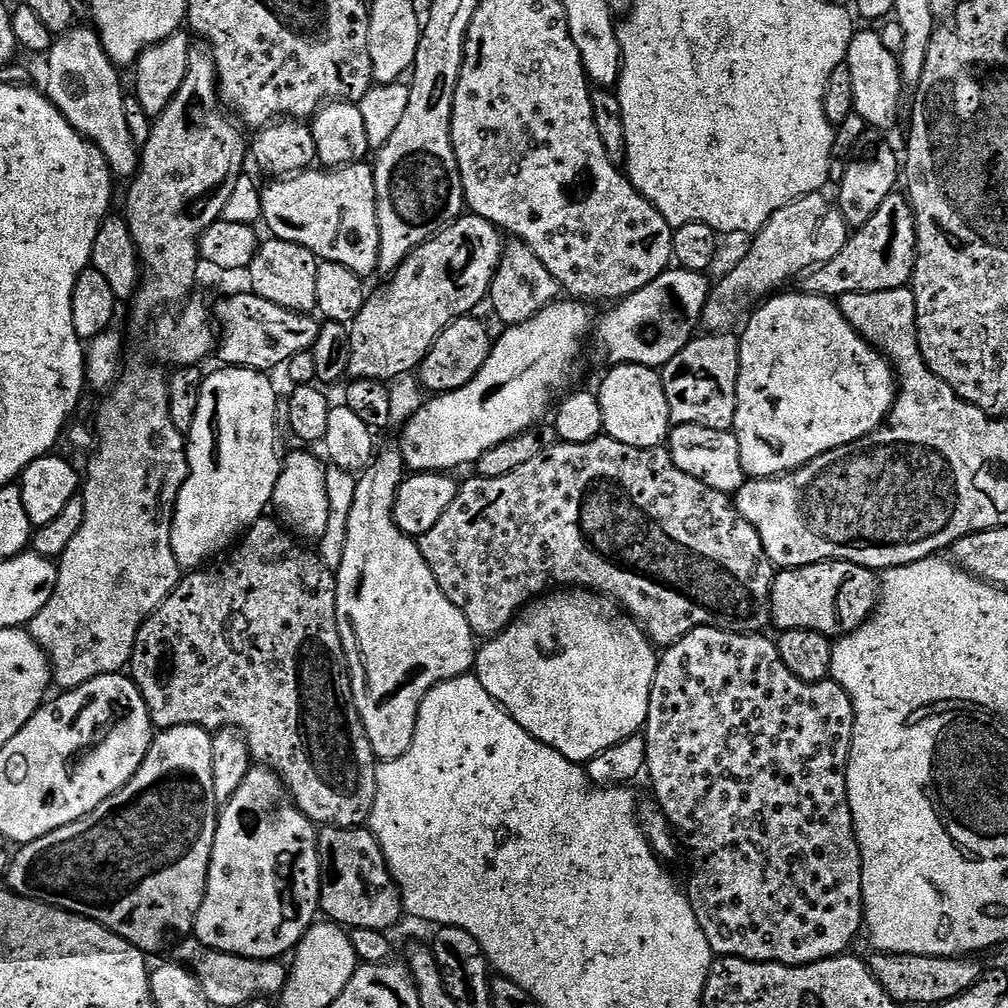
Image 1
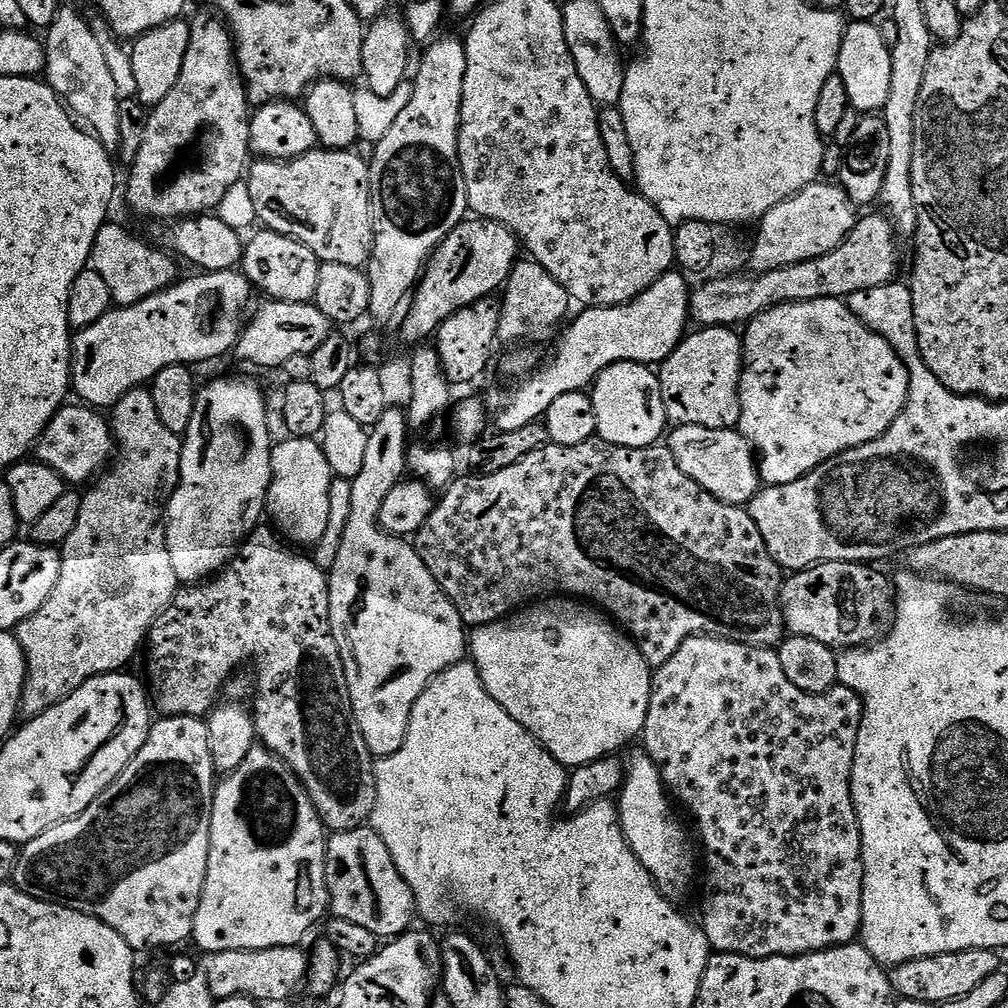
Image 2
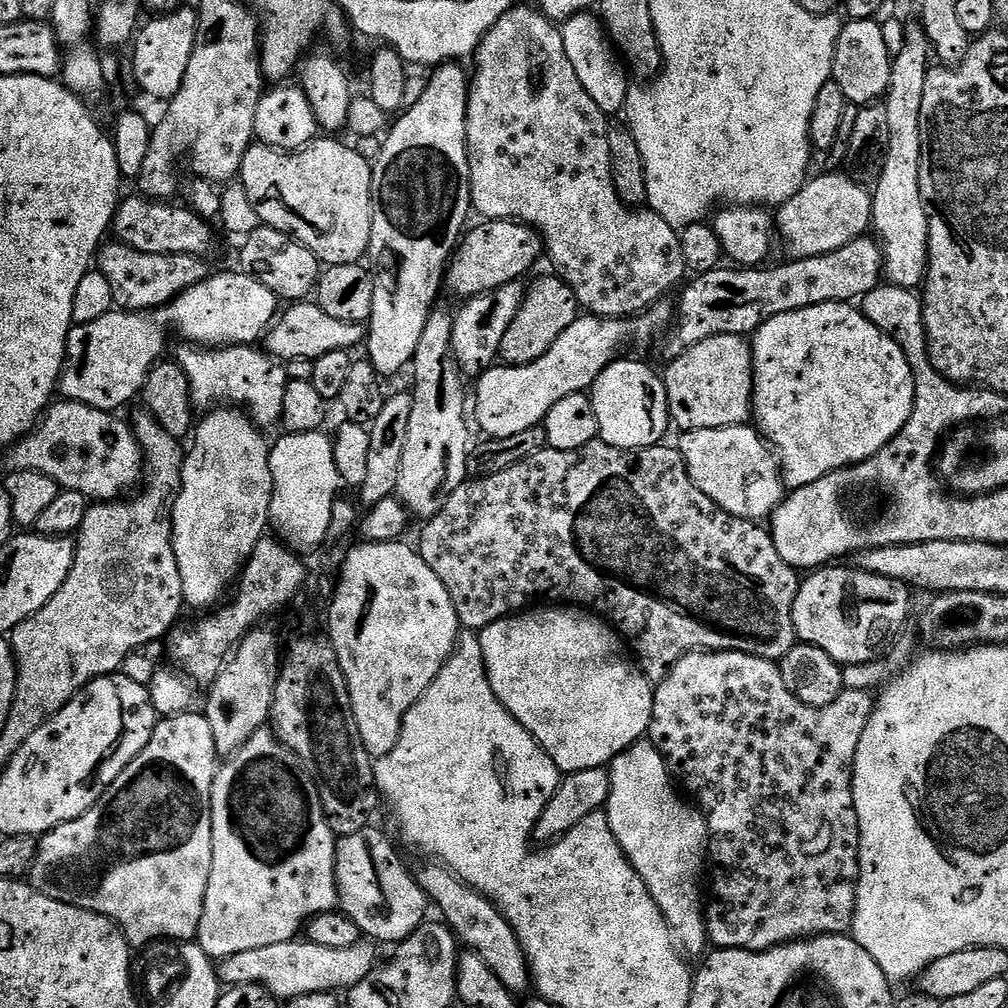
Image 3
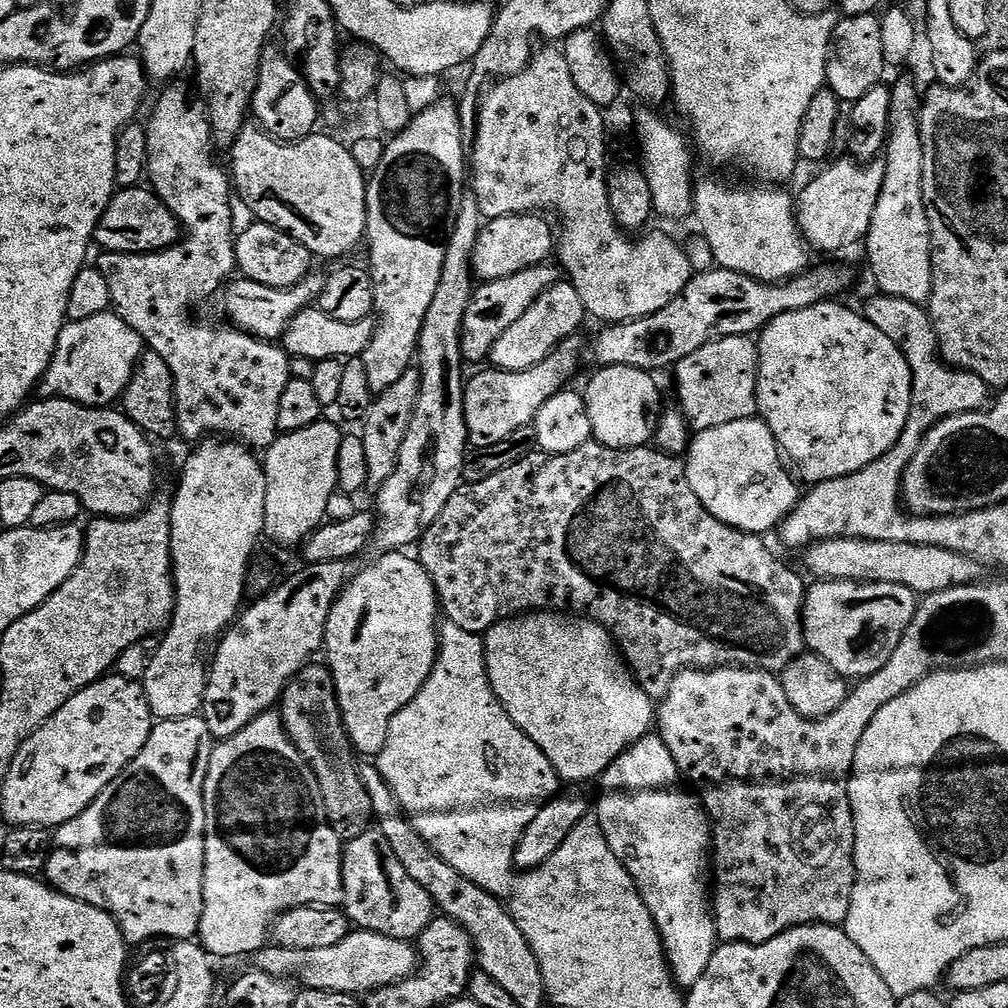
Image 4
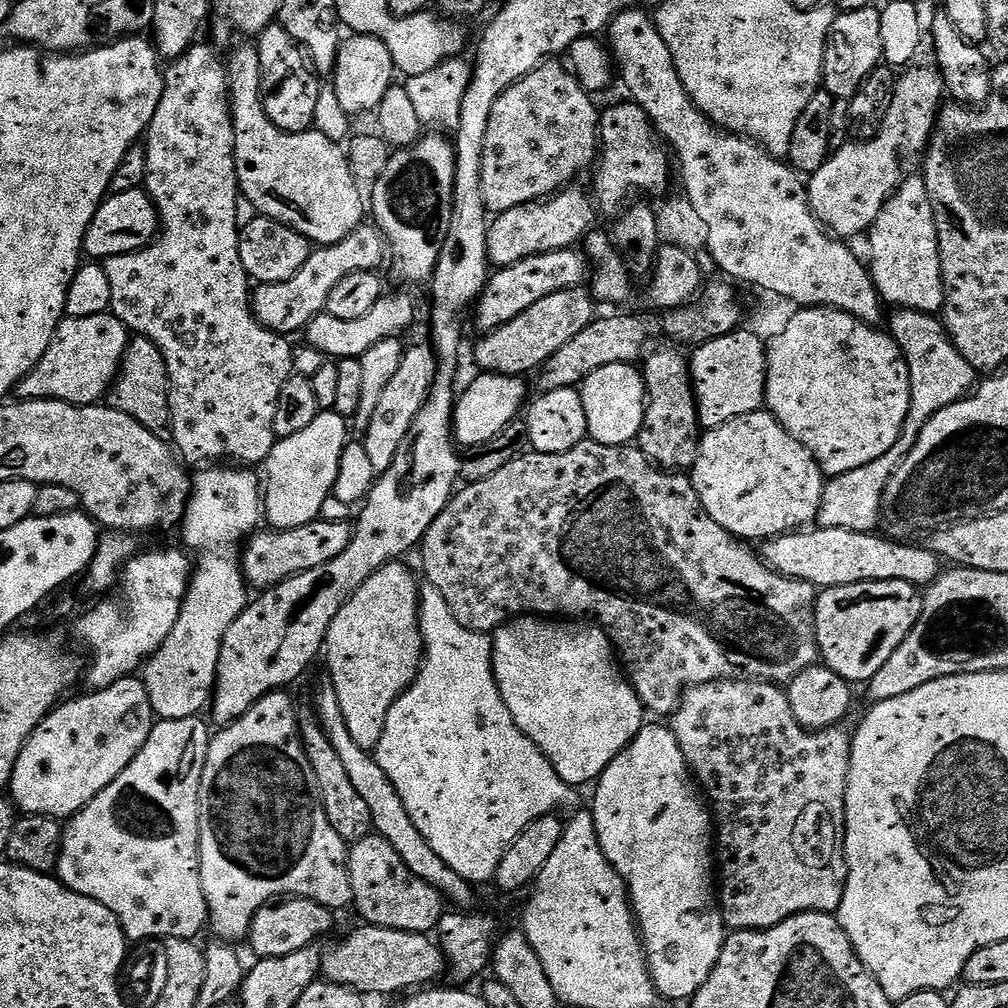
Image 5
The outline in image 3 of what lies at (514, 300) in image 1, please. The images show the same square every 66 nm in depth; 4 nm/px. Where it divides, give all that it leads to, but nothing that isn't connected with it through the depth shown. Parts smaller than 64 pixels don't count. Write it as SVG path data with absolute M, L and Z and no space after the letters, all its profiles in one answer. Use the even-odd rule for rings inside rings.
M549 274L541 280L534 281L532 288L530 284L524 293L522 306L514 322L510 322L510 330L506 330L506 338L502 338L499 359L505 365L518 365L529 364L542 358L542 354L546 354L546 350L550 350L550 346L558 342L562 330L566 330L566 326L574 323L577 315L578 305L574 294L570 286L566 286L566 282L559 276Z

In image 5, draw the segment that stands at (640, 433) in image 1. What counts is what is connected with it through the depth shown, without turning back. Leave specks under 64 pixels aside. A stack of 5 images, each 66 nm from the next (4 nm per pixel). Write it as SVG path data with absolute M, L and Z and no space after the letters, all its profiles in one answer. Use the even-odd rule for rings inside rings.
M631 364L602 366L584 379L578 391L582 398L582 410L586 410L586 426L591 439L606 446L618 446L619 444L631 445L639 437L644 421L644 410L648 403L648 391L644 388L644 377L639 367Z

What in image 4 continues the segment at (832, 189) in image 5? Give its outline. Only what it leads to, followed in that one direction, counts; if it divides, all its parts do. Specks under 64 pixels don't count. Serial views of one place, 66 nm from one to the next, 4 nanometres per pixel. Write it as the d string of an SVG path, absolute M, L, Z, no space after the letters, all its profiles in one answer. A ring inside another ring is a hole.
M840 158L832 163L801 190L800 196L798 192L796 200L800 231L804 233L809 249L816 251L817 248L820 252L840 252L859 240L861 243L867 237L870 218L874 218L874 206L878 206L878 194L884 177L884 165L880 162Z

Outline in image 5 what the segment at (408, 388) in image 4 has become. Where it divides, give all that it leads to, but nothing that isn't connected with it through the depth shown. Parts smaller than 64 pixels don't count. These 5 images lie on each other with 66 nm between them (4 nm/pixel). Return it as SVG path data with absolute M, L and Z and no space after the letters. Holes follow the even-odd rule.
M427 343L405 347L402 366L394 373L394 378L387 384L378 406L374 409L374 418L370 418L370 426L362 433L362 443L370 463L379 474L390 470L390 462L394 462L394 454L398 454L398 446L410 434L410 426L414 418L418 418L418 410L426 402L430 394L430 386L435 372L435 353Z

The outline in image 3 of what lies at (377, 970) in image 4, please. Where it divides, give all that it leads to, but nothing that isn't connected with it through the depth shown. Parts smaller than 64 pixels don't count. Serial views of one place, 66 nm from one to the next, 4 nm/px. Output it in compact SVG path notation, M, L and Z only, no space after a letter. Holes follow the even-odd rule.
M297 938L286 942L274 942L274 946L261 946L258 950L242 950L242 954L228 956L219 961L218 975L221 985L257 984L266 989L269 996L280 1002L319 992L336 994L354 987L375 970L378 966L376 948L375 943L361 942L348 946L346 950L330 950L326 946L311 944L306 938Z

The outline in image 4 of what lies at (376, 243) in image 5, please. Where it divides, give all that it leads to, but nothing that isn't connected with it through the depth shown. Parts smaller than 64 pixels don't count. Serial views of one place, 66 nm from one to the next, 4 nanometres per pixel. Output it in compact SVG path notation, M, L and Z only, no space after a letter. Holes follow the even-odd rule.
M316 270L309 272L306 278L302 278L302 282L289 288L262 286L262 282L243 278L233 279L226 288L228 308L232 311L231 323L240 331L256 336L260 340L279 341L298 313L304 308L313 307L319 301L325 277L319 276L318 272Z

